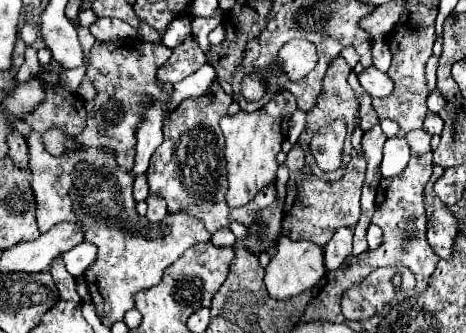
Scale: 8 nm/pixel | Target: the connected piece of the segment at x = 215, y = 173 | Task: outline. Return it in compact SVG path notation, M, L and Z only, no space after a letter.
M219 83L209 85L209 93L213 93L213 103L201 107L195 97L183 99L183 103L171 113L169 121L163 127L165 141L157 147L151 157L151 165L147 169L147 183L151 193L161 195L167 201L169 211L183 211L191 217L197 217L205 223L209 233L215 233L229 223L253 223L259 209L267 207L275 201L275 185L265 187L257 193L257 197L239 209L231 209L225 201L227 193L227 173L225 173L225 157L223 147L225 139L219 127L219 119L227 115L227 107L231 105L231 97L221 89Z

